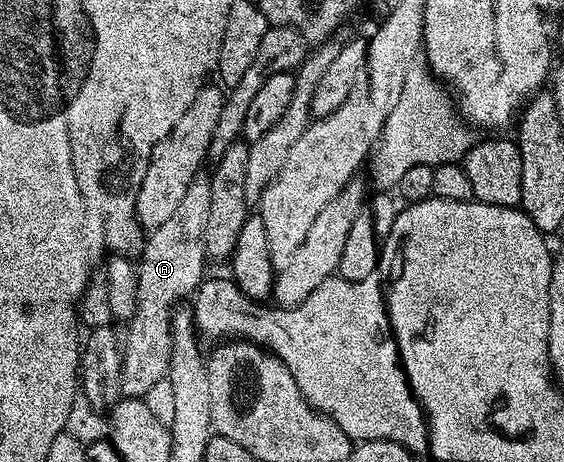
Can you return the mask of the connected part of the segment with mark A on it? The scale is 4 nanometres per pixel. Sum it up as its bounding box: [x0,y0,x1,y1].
[120,174,211,398]

